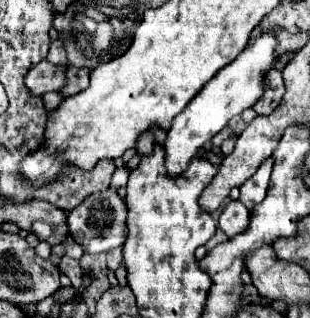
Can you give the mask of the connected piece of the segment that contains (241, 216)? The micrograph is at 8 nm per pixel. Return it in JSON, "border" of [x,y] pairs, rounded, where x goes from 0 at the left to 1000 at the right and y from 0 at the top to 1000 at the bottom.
{"border":[[[742,632],[716,657],[703,708],[729,739],[755,739],[755,733],[781,733],[787,714],[800,714],[800,689],[806,689],[800,657],[774,632]]]}

